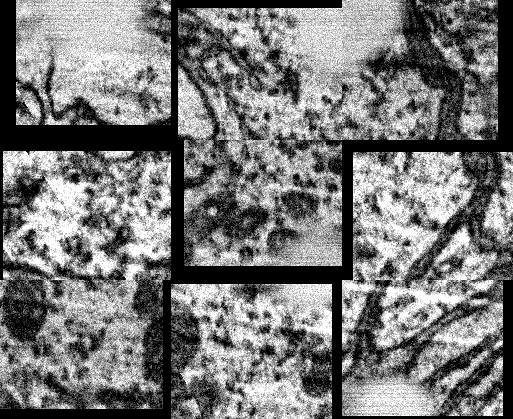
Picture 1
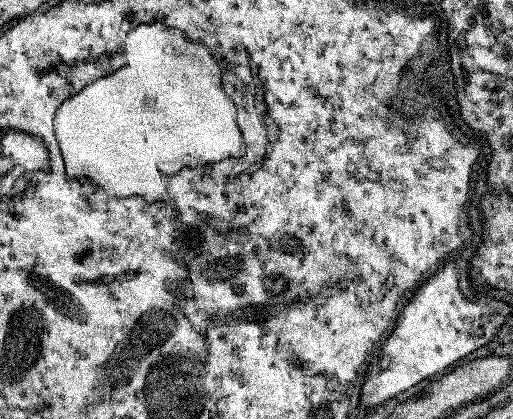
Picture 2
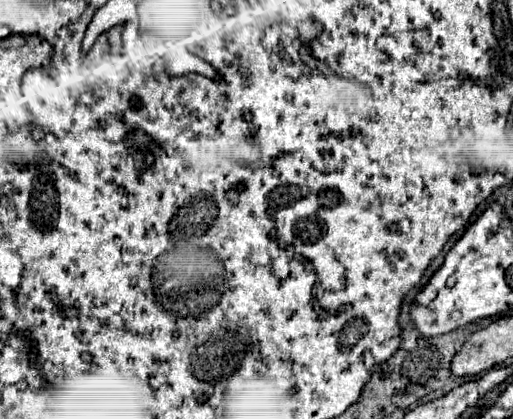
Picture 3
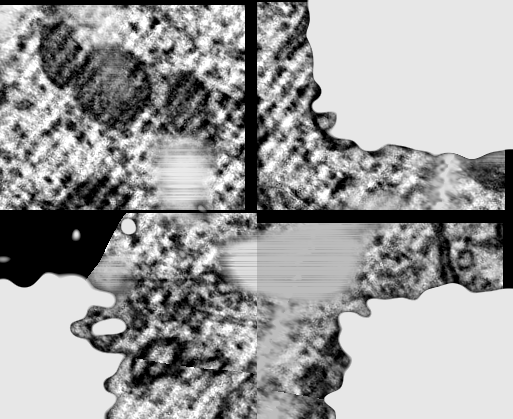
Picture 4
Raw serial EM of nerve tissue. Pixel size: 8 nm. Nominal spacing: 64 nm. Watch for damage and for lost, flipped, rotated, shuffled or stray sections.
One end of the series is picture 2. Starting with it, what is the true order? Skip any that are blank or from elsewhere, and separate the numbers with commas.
2, 1, 4, 3

